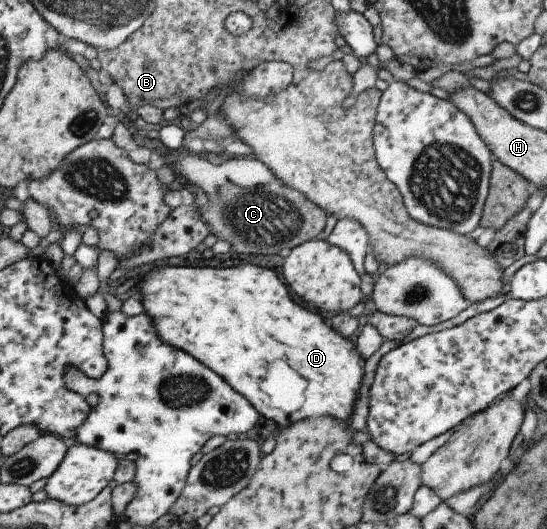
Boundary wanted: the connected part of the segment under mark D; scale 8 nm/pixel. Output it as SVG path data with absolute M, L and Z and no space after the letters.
M165 264L153 266L144 274L138 283L137 294L143 313L155 322L162 342L179 348L212 369L229 387L245 397L260 415L275 421L279 428L307 415L315 418L317 415L329 416L349 423L347 411L353 410L364 361L355 353L355 344L341 337L319 315L293 302L287 291L271 269L251 264L228 268Z

